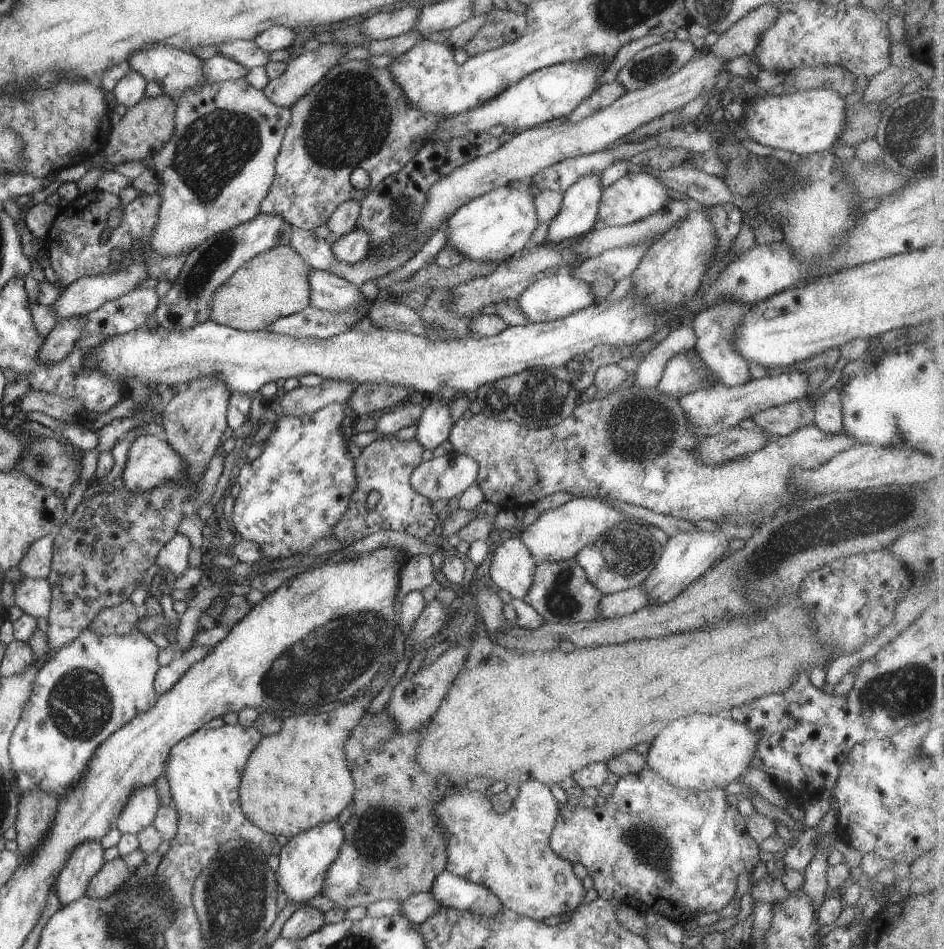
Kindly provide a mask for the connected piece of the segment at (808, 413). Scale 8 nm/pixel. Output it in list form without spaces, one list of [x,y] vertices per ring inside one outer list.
[[[804,397],[757,412],[750,418],[759,429],[771,435],[784,436],[812,424],[812,406],[808,398]]]

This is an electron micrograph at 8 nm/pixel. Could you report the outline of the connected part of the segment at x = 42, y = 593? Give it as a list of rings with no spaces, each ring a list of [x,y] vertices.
[[[21,576],[21,580],[13,586],[15,605],[23,613],[35,619],[46,618],[49,615],[52,595],[45,579]]]

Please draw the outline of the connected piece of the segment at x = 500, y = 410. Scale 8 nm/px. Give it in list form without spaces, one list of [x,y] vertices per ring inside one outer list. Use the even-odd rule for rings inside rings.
[[[534,367],[480,385],[476,391],[480,414],[492,420],[512,421],[529,429],[557,425],[568,418],[580,393],[573,388],[563,367]]]

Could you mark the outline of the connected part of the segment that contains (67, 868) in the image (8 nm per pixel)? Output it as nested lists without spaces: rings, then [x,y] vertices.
[[[85,840],[72,849],[54,882],[55,892],[62,906],[84,896],[89,880],[104,864],[103,853],[104,849],[95,840]]]

